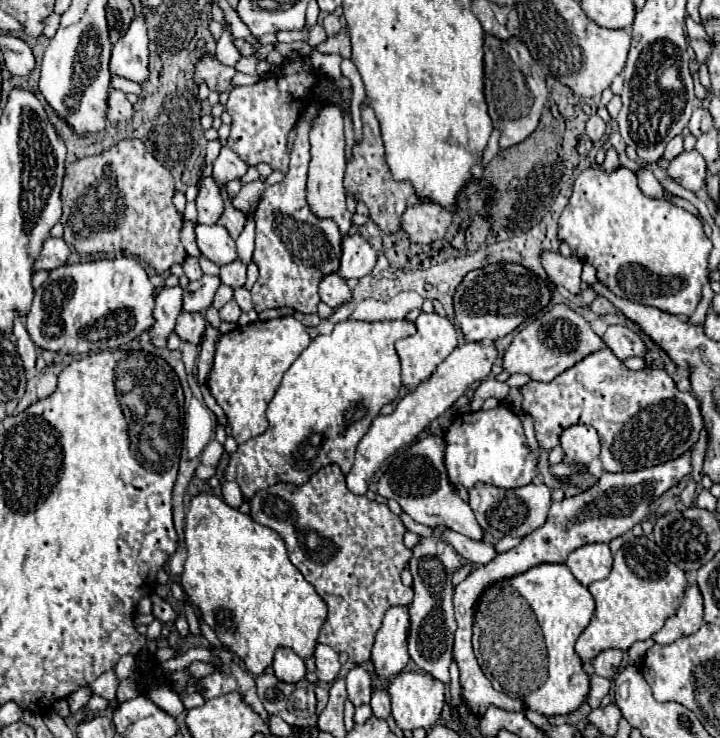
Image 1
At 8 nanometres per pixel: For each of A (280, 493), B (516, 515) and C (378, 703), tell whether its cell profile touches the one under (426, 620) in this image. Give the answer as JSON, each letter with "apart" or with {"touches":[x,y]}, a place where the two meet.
{"A":{"touches":[412,597]},"B":"apart","C":"apart"}

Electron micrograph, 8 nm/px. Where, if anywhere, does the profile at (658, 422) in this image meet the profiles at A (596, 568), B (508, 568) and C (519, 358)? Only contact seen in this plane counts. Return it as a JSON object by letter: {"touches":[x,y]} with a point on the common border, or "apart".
{"A":"apart","B":{"touches":[649,467]},"C":{"touches":[569,368]}}

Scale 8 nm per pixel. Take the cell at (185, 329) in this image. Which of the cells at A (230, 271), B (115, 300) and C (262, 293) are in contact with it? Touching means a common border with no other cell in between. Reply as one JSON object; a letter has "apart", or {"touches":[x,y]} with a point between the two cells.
{"A":"apart","B":"apart","C":"apart"}

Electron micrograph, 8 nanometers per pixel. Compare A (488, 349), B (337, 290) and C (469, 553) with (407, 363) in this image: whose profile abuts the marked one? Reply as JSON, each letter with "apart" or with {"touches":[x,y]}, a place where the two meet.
{"A":{"touches":[433,370]},"B":"apart","C":"apart"}

